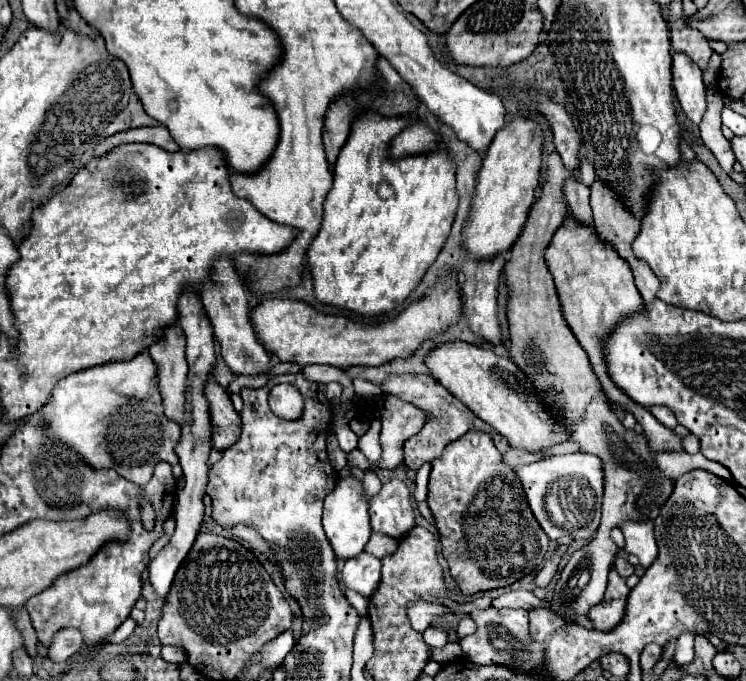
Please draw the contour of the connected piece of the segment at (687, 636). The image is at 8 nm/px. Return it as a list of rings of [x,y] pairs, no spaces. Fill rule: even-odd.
[[[682,632],[678,638],[678,648],[674,654],[676,664],[690,664],[694,660],[694,632]]]

